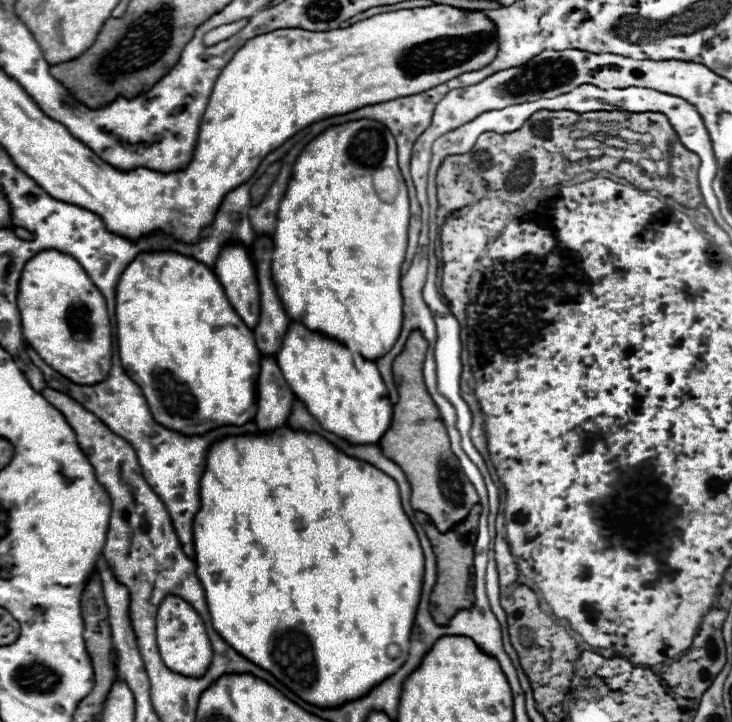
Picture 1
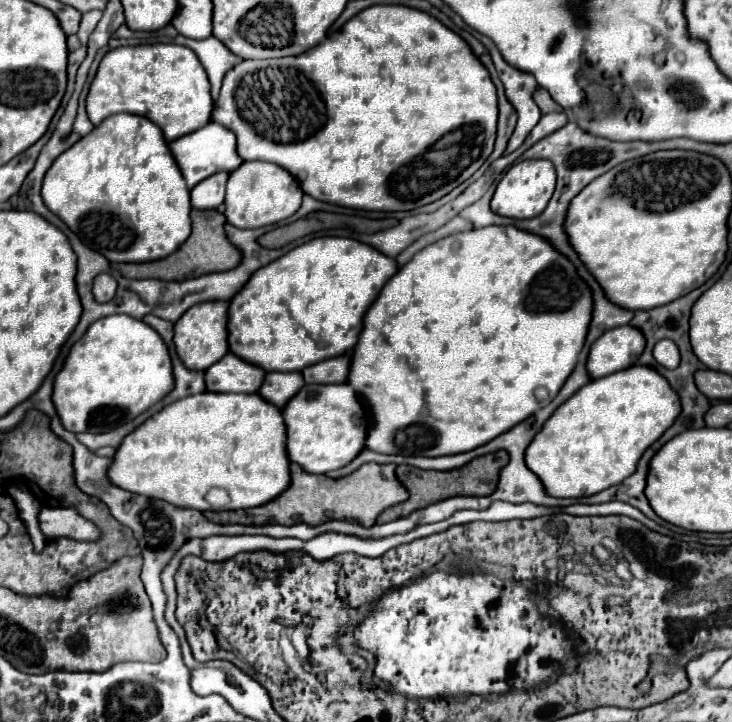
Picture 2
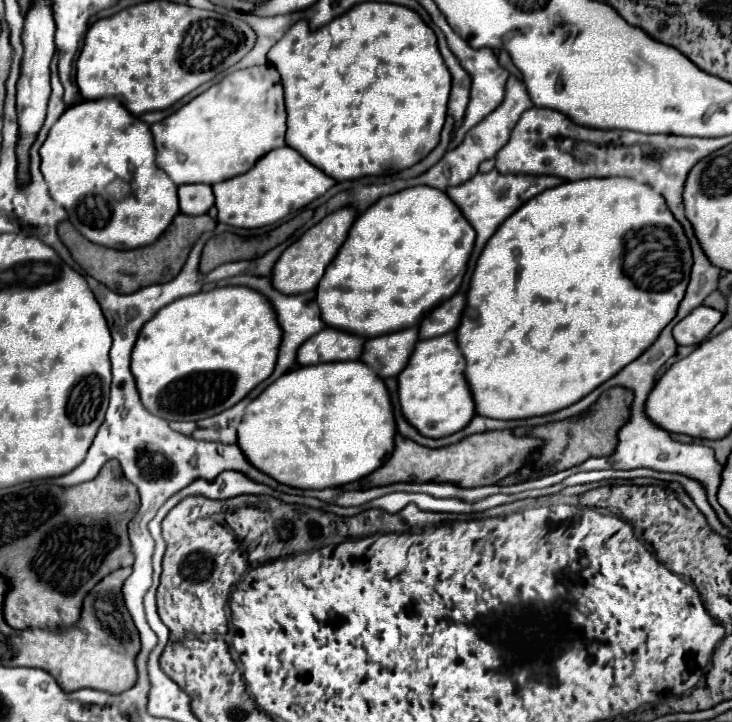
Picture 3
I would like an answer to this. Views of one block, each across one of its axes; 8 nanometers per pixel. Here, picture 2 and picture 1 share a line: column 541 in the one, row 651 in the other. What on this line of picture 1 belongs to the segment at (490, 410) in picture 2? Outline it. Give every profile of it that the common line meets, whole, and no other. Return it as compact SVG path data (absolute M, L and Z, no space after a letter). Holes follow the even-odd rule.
M288 428L268 436L230 436L216 442L208 450L204 478L200 480L200 514L194 518L194 550L196 550L196 574L204 586L206 602L214 630L234 648L244 654L256 666L274 674L284 686L288 686L298 698L314 706L340 706L344 698L364 698L372 686L378 686L384 678L392 676L408 658L412 622L418 612L422 582L424 582L424 552L410 524L402 502L398 484L382 470L368 462L350 458L338 452L330 442L316 434L292 432ZM398 646L400 656L388 656L388 648Z

